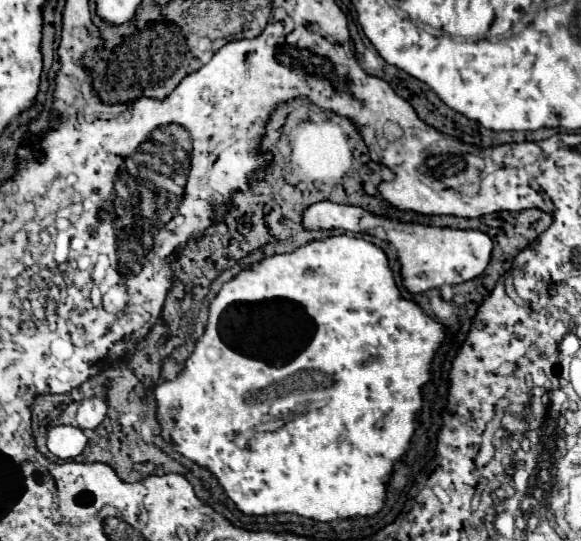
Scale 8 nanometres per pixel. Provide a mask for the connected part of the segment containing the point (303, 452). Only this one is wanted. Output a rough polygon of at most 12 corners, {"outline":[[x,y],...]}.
{"outline":[[344,233],[222,285],[162,437],[374,517],[446,327]]}

